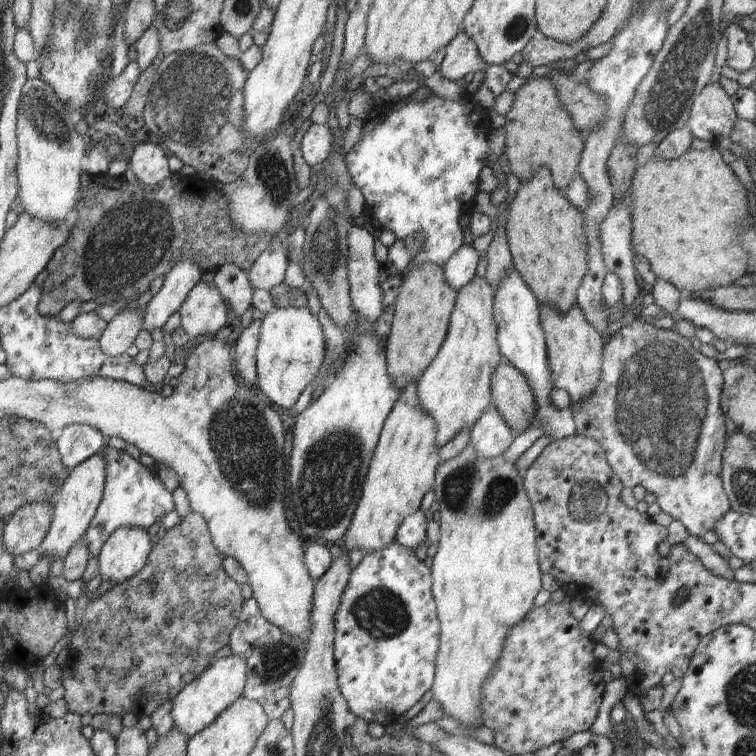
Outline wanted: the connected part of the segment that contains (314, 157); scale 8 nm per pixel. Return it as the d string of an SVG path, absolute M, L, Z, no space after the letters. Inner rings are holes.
M312 124L304 134L300 151L304 155L304 160L314 167L326 162L332 150L333 136L328 124Z

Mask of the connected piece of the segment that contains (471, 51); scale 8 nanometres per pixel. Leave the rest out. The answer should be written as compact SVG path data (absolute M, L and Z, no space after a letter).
M460 32L449 46L446 46L446 56L440 64L440 76L457 81L466 74L475 74L486 69L484 60L478 53L476 44L464 33Z

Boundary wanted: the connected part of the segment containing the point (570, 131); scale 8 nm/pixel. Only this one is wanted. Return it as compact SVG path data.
M528 77L527 82L515 93L510 111L505 115L506 139L504 153L509 161L509 167L520 182L528 181L541 167L546 166L553 176L556 188L566 189L577 174L577 167L585 148L585 135L577 130L570 113L561 104L553 81L548 77Z

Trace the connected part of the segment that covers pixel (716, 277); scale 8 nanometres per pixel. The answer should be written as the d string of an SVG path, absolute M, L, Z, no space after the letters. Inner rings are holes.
M716 146L704 150L690 149L678 159L660 159L655 154L646 164L637 166L631 191L632 253L646 258L659 280L672 284L683 294L698 295L707 289L731 286L747 274L749 255L737 238L750 216L746 190Z

